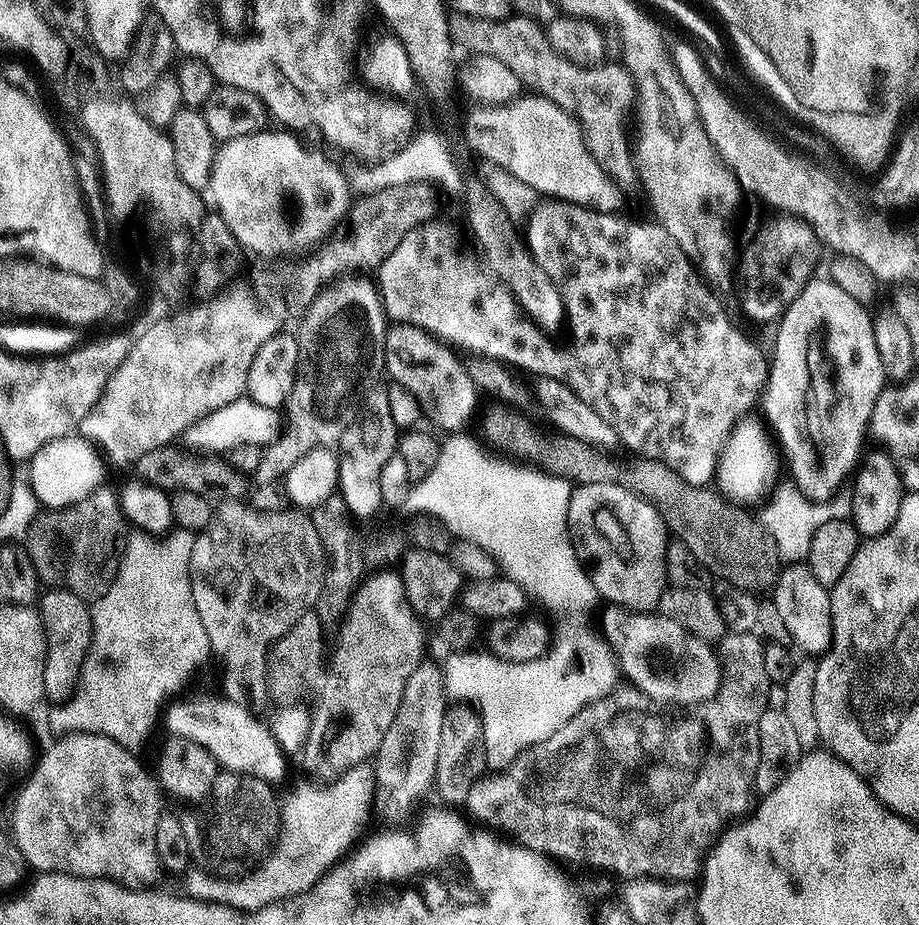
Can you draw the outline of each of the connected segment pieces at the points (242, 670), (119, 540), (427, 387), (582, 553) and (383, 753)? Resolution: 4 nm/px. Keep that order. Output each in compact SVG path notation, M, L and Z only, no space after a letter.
M224 502L215 509L212 520L201 532L195 533L192 549L190 550L190 562L188 563L188 577L192 580L192 597L194 606L198 610L198 618L202 618L202 626L206 630L206 638L212 643L211 655L220 663L224 671L223 695L229 700L235 700L237 704L252 705L265 703L268 700L268 654L273 643L290 630L294 622L303 612L311 612L315 609L316 600L322 590L325 571L325 558L323 547L318 538L318 533L312 525L311 515L304 510L285 510L283 512L260 512L257 508L249 506L244 502Z
M108 486L97 488L86 498L65 508L49 508L41 511L30 524L26 537L30 562L34 562L34 570L40 576L41 585L49 589L61 588L82 598L85 602L102 598L102 594L106 594L106 590L110 590L110 586L116 581L120 557L124 554L124 541L129 528L129 521L123 509L120 508L119 495L115 491L111 492Z
M394 324L385 331L384 364L387 375L391 376L389 379L413 394L421 413L446 434L458 434L467 429L480 397L465 363L453 352L449 345L413 324Z
M578 484L572 489L572 497L568 502L568 530L572 537L572 543L576 546L576 555L586 565L588 577L592 579L592 584L596 588L596 595L601 601L617 608L627 608L630 612L652 612L659 609L660 599L664 589L668 584L668 575L666 574L666 550L670 533L668 527L664 525L664 519L658 514L658 510L650 502L646 502L638 494L626 490L620 484Z
M425 662L407 680L398 714L383 735L374 757L376 778L375 811L388 820L400 820L433 789L441 745L442 722L448 709L448 697L439 663Z

